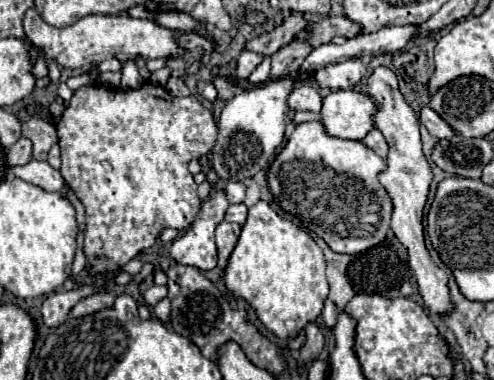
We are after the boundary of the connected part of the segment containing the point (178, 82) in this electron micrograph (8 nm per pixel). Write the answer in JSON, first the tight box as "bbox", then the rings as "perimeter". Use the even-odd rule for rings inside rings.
{"bbox":[166,77,190,97],"perimeter":[[[170,77],[170,81],[166,83],[166,89],[174,95],[174,97],[180,97],[180,95],[188,95],[190,89],[186,87],[184,79],[178,79],[178,77]]]}

